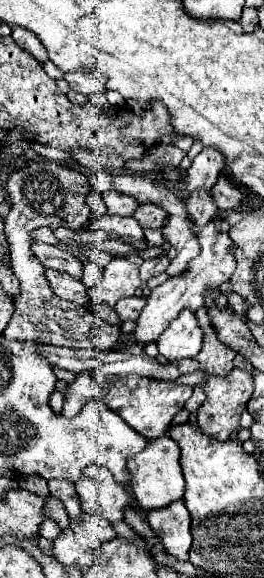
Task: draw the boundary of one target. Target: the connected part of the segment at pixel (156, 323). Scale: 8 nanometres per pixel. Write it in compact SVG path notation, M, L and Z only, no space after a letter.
M221 218L211 220L201 232L199 232L199 242L201 242L201 254L197 258L193 258L189 262L187 272L183 272L177 278L167 278L165 284L157 286L151 290L149 298L147 298L147 306L143 308L139 320L137 320L137 328L133 332L133 342L147 346L151 342L157 342L157 338L163 334L163 330L167 330L167 324L177 318L177 314L183 308L191 308L193 312L197 312L203 306L203 294L209 288L219 288L225 280L231 278L233 274L233 256L229 252L229 246L233 244L231 238L227 236L229 232L229 224L223 222Z

